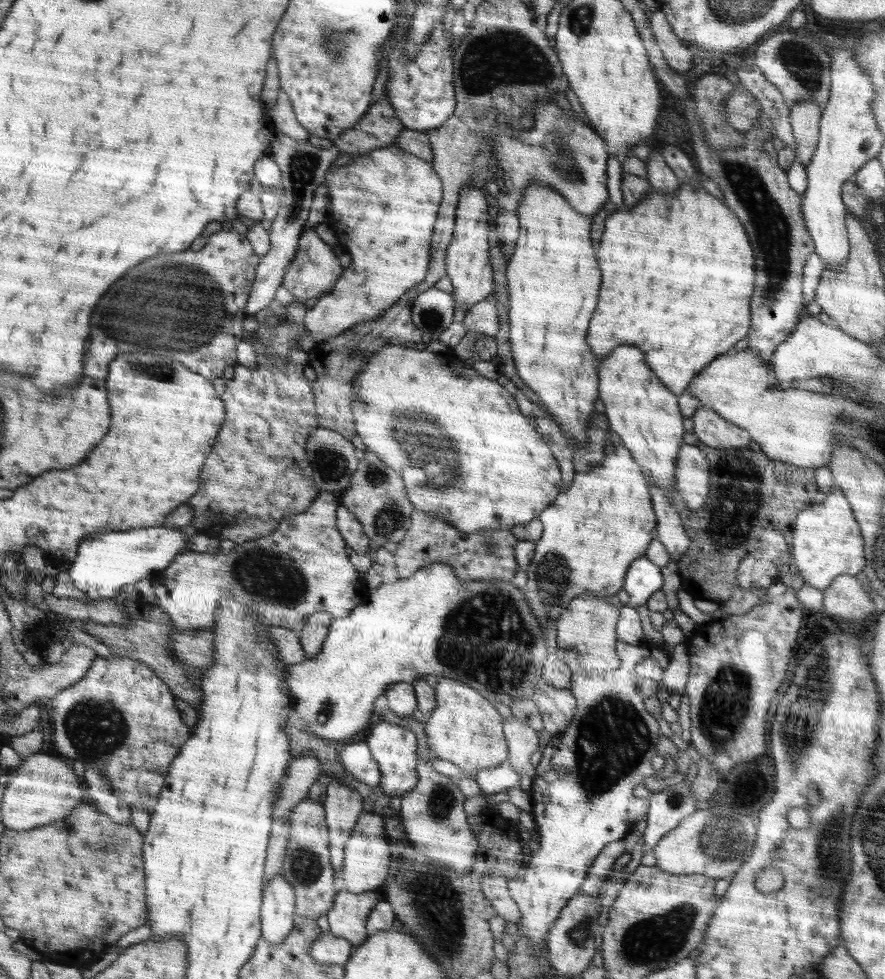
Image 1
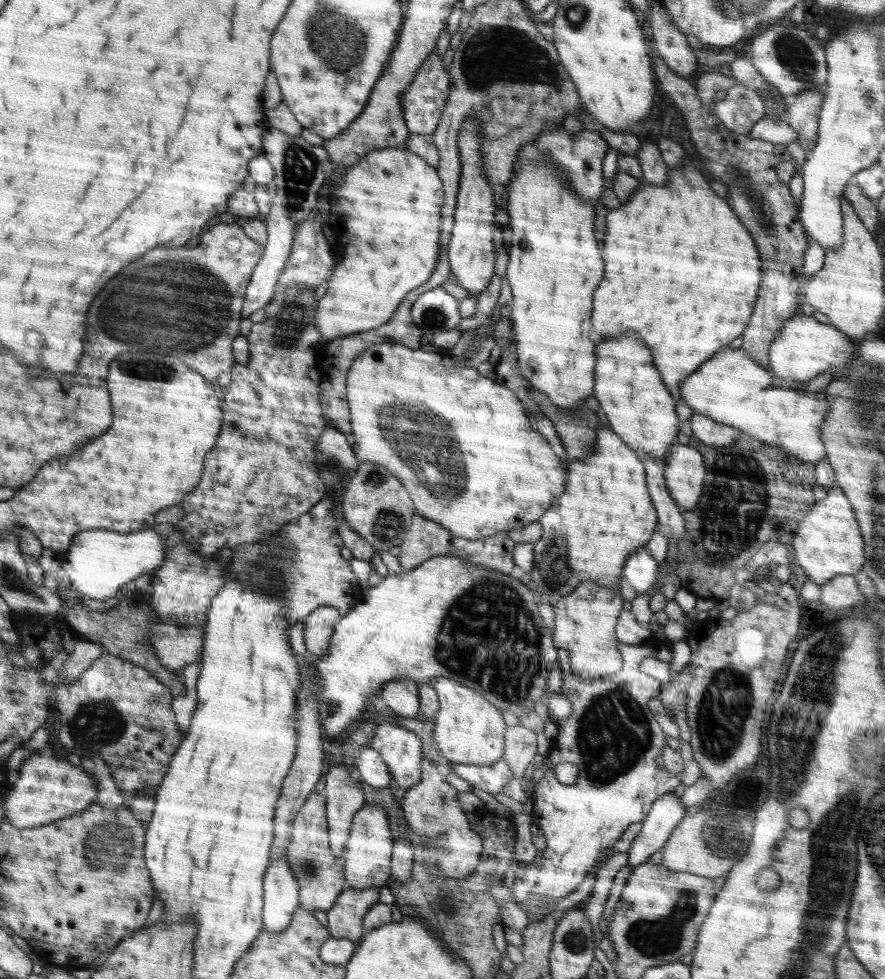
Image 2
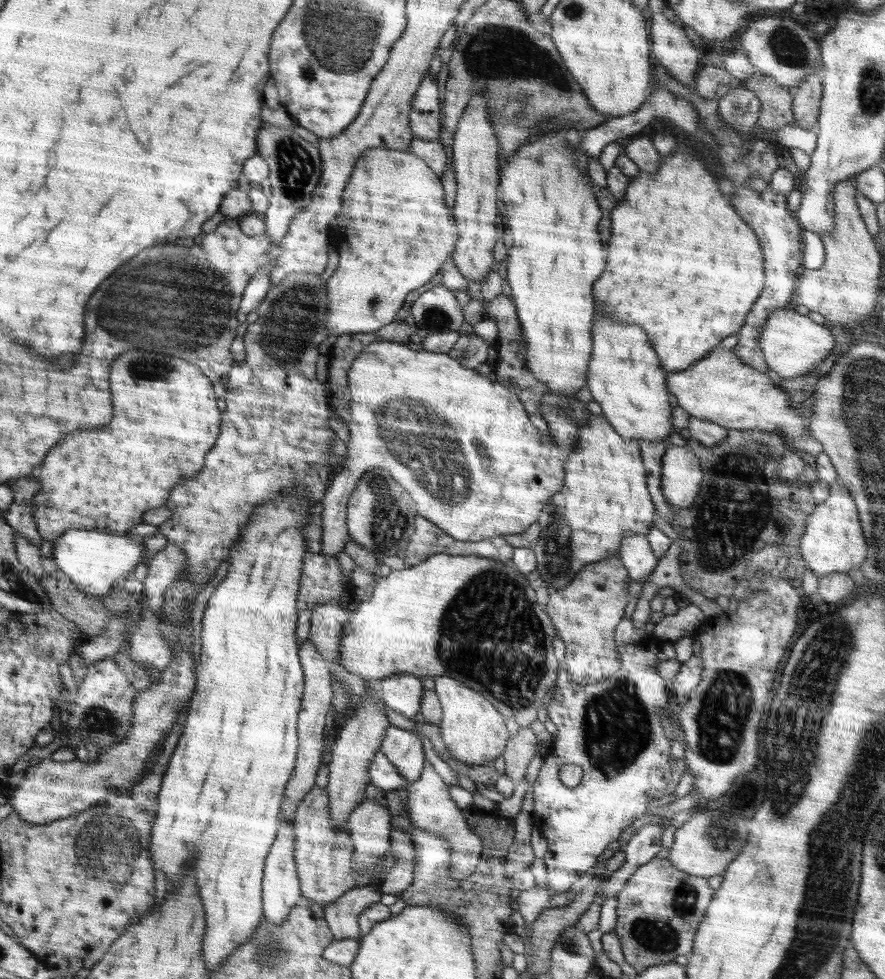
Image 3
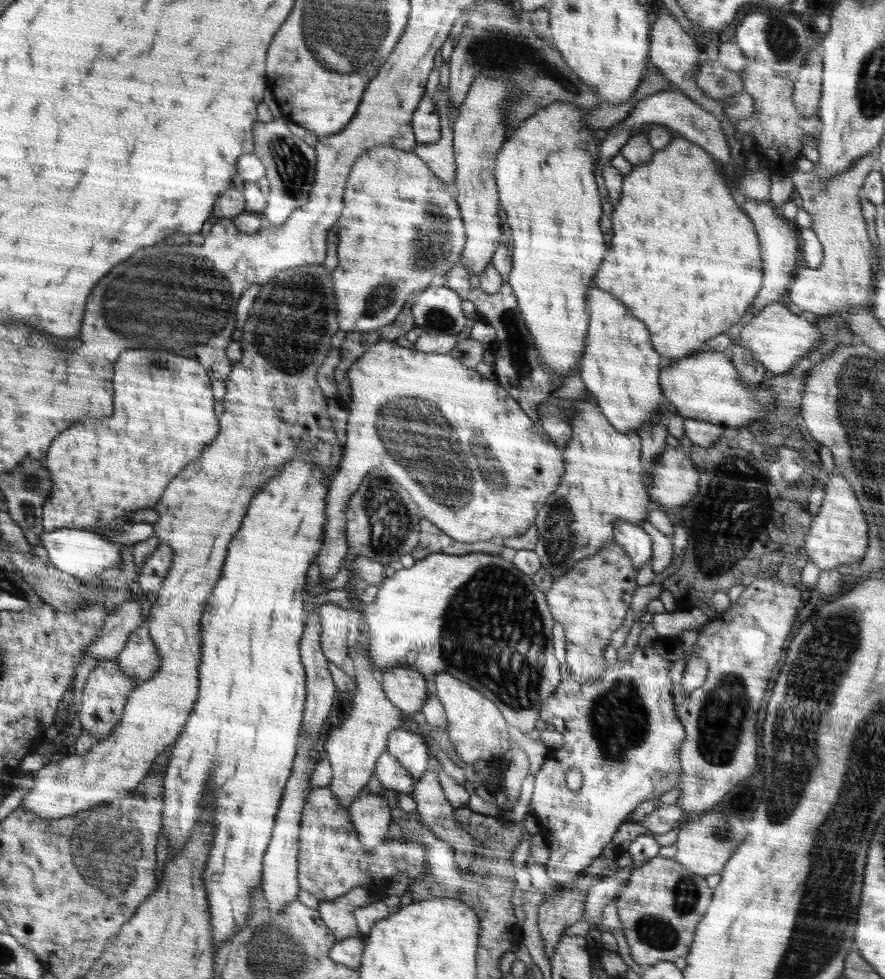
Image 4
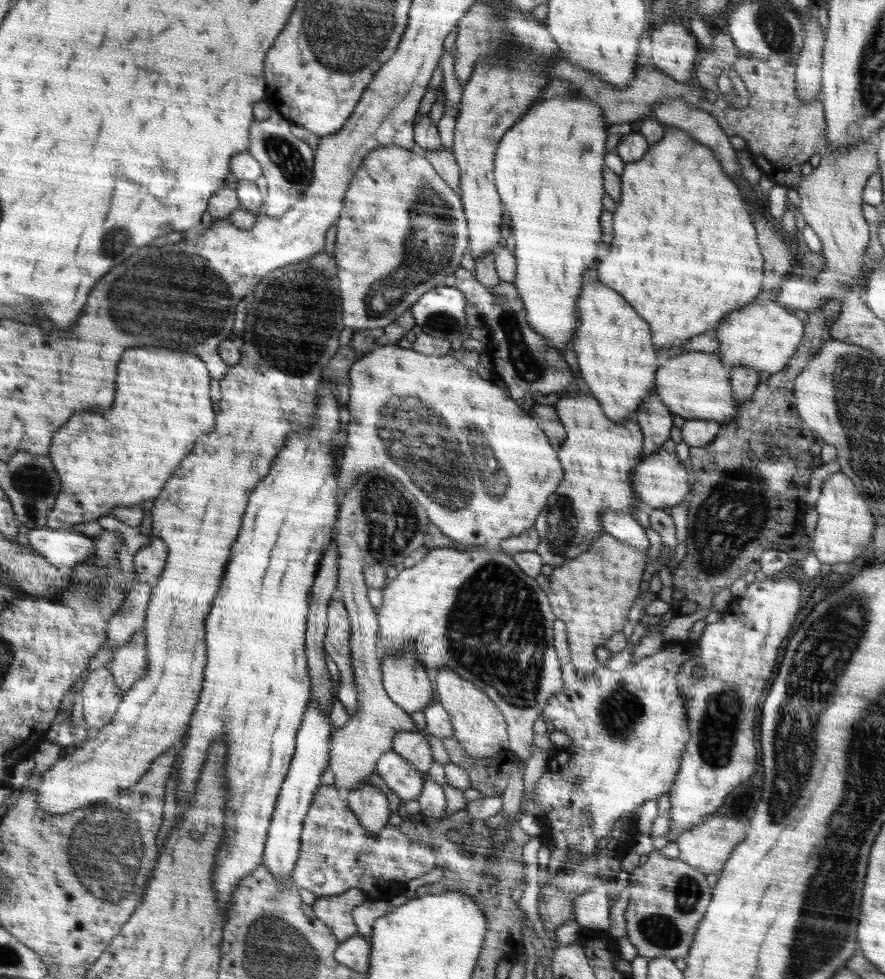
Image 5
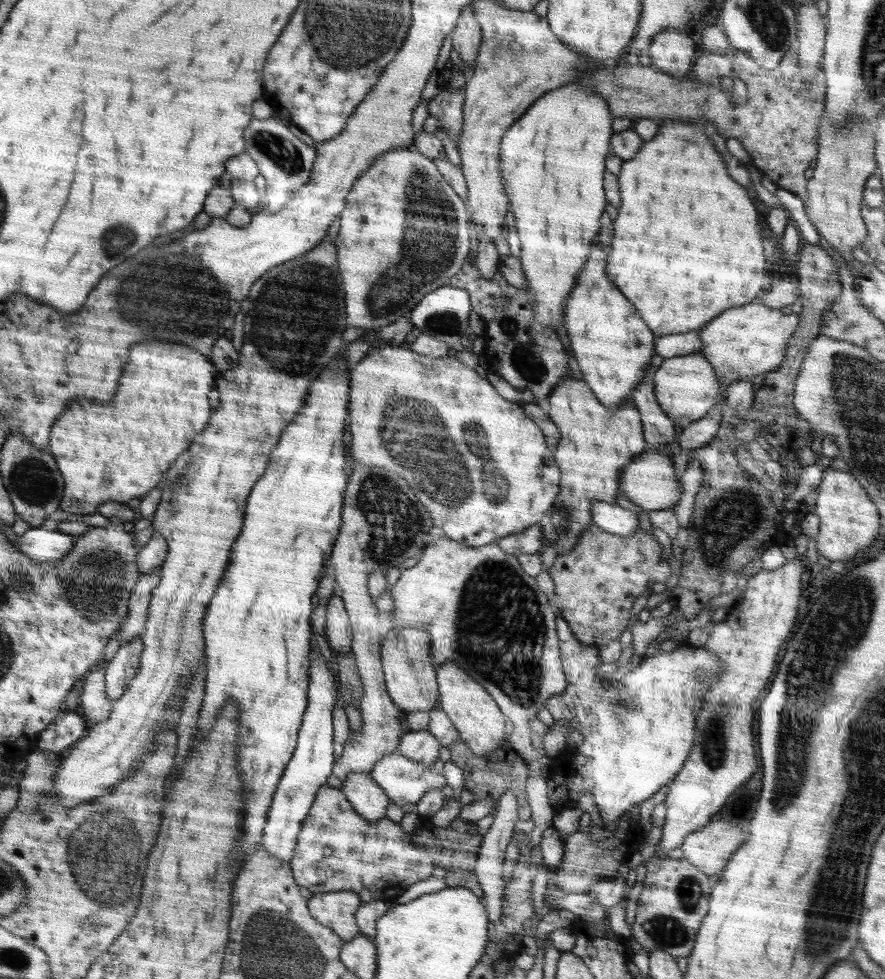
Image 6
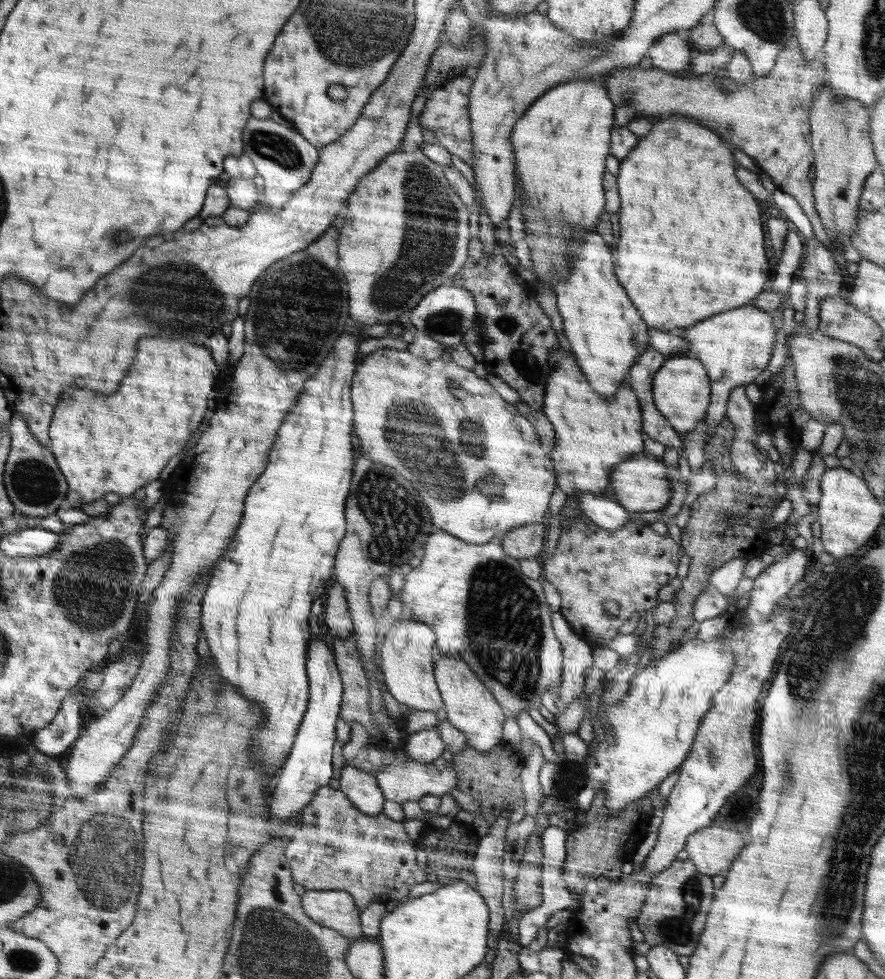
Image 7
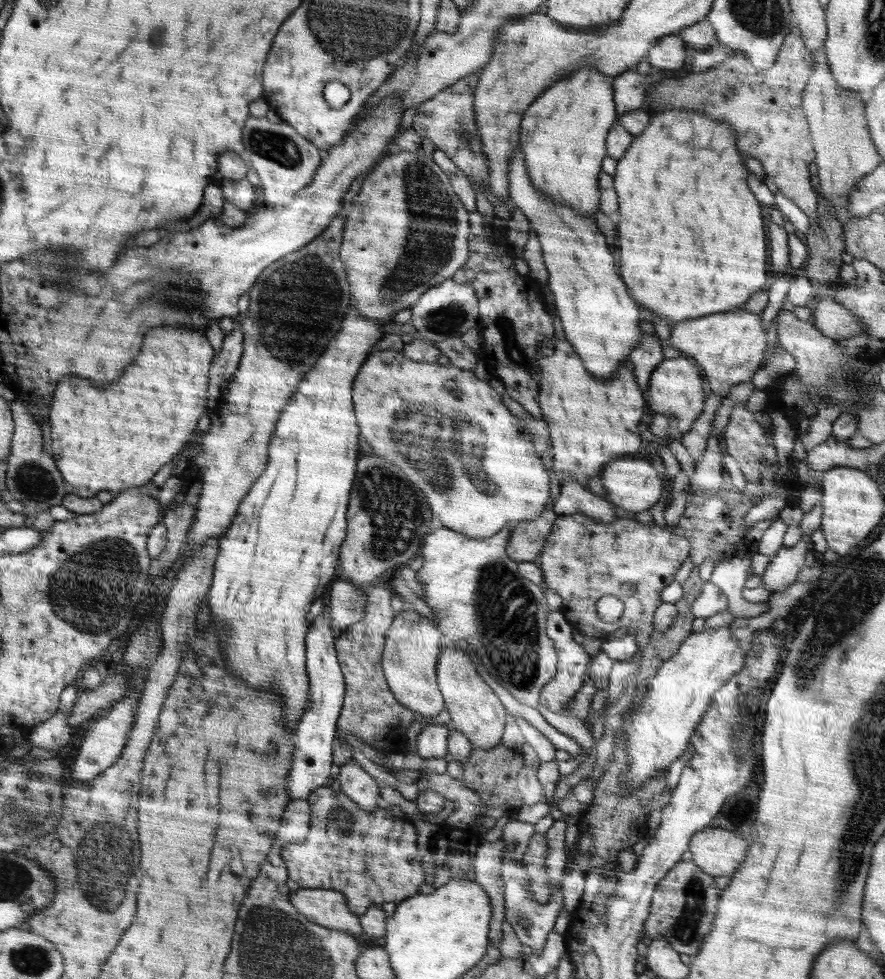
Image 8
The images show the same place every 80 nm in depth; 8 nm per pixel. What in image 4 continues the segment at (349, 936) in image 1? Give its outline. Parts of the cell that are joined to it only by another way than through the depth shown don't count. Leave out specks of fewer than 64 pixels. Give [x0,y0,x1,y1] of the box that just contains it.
[317,888,374,941]

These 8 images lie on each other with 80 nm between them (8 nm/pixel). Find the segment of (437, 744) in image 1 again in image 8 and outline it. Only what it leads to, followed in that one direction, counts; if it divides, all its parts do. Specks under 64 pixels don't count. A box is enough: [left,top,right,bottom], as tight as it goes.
[436,645,507,750]

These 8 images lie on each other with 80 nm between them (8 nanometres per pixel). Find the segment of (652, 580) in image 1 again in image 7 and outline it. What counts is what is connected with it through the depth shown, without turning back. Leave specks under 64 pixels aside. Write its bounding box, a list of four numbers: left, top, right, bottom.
[577,493,632,530]

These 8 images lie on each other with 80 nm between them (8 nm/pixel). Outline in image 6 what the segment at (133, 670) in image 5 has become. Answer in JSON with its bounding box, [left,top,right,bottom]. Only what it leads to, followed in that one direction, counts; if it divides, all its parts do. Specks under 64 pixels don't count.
[104,635,143,700]

